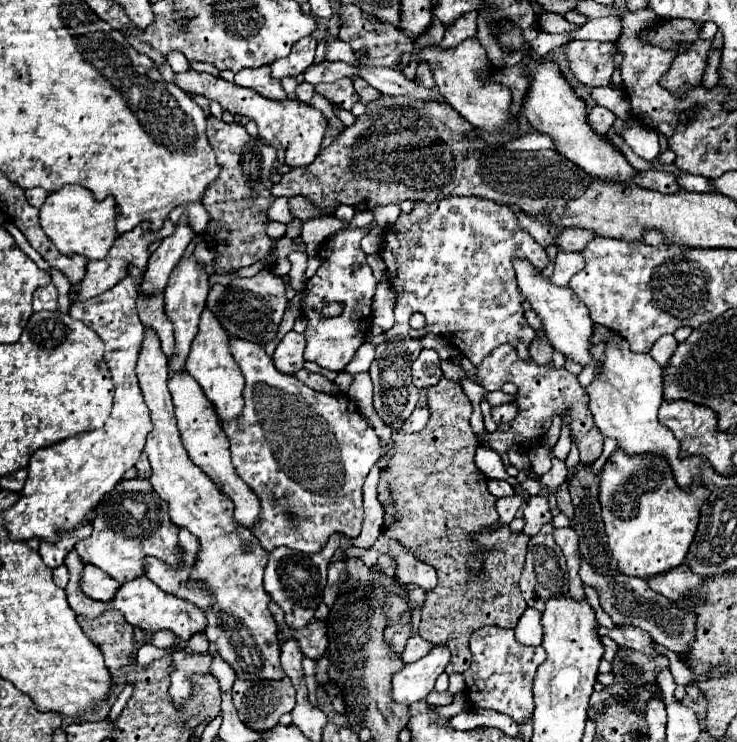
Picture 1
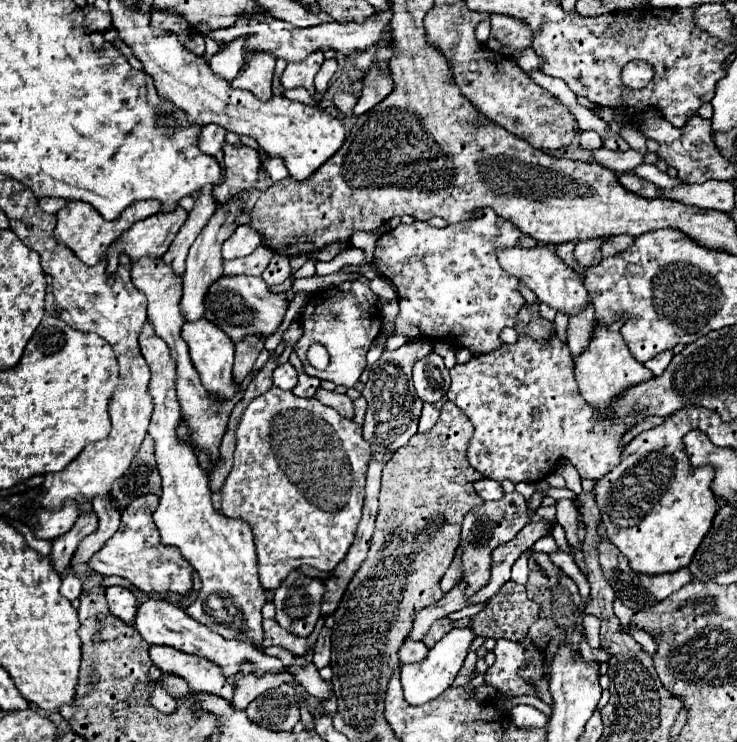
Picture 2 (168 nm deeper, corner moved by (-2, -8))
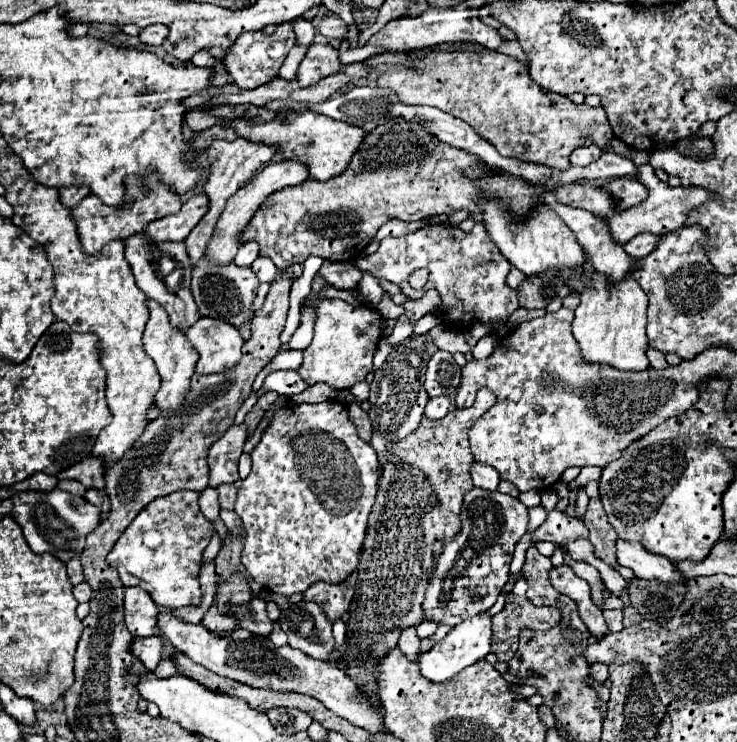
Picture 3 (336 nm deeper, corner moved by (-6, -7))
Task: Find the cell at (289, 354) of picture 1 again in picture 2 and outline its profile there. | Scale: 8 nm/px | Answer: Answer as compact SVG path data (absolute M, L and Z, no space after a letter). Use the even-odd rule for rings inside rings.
M282 364L282 366L278 366L276 370L274 370L274 374L272 374L272 382L274 382L274 386L278 386L278 388L282 388L282 390L292 390L296 384L298 384L298 378L296 378L298 374L296 374L296 370L294 370L294 366L292 364Z

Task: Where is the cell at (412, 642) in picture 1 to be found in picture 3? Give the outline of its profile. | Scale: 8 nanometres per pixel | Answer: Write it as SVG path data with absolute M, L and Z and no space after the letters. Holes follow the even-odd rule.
M416 627L404 629L400 639L398 639L398 647L406 655L408 661L418 661L418 657L420 657L420 643L422 643L422 639L416 635Z

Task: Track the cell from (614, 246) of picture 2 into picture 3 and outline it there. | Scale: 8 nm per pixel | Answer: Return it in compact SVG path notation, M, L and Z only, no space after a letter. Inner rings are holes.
M642 233L642 235L636 235L634 239L630 239L626 245L624 245L624 251L634 257L634 259L640 259L640 257L646 257L658 243L658 235L652 235L652 233Z

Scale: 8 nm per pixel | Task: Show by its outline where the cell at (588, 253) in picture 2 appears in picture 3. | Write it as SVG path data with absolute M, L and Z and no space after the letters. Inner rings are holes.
M640 165L638 167L638 181L644 183L650 191L648 199L638 203L636 207L630 207L630 209L624 209L624 211L616 211L616 215L612 215L608 219L608 229L610 229L610 235L616 243L624 245L628 243L632 237L640 235L640 233L654 233L654 235L662 235L662 233L668 233L668 231L674 231L676 227L682 227L688 213L696 207L700 207L702 203L710 201L710 199L716 199L716 193L708 191L708 189L702 189L702 187L670 187L668 183L662 183L656 175L654 175L654 167L652 165Z

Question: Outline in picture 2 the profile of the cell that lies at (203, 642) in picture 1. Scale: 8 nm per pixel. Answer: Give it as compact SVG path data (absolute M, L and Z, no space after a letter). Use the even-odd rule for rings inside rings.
M150 646L150 660L164 674L184 678L196 692L214 692L226 700L232 700L234 696L236 680L228 680L224 674L220 674L216 664L208 664L208 660L202 660L200 656L182 654L170 646Z

